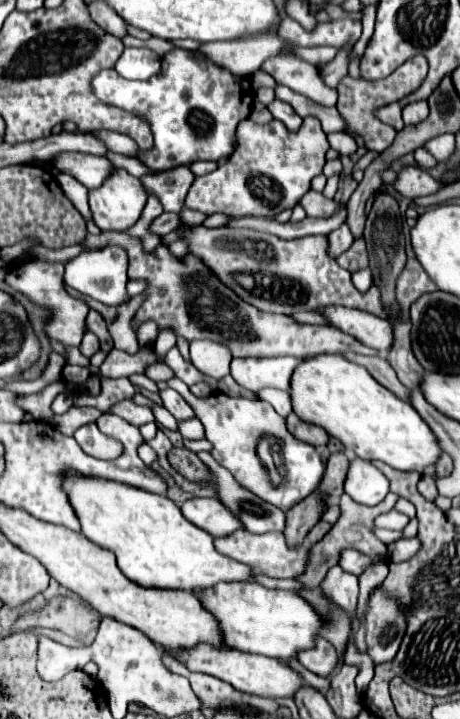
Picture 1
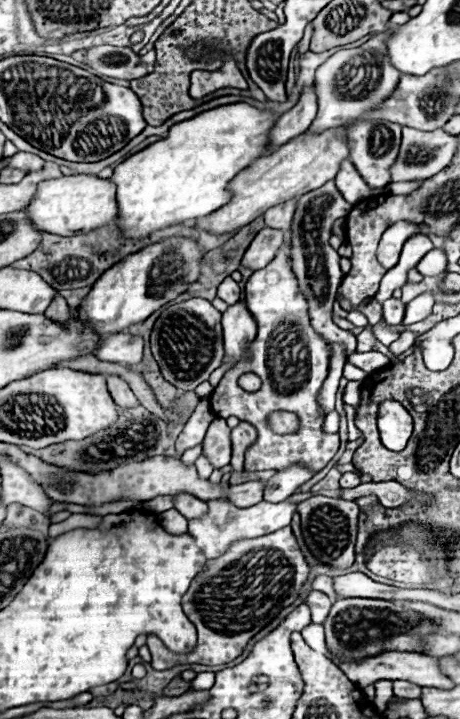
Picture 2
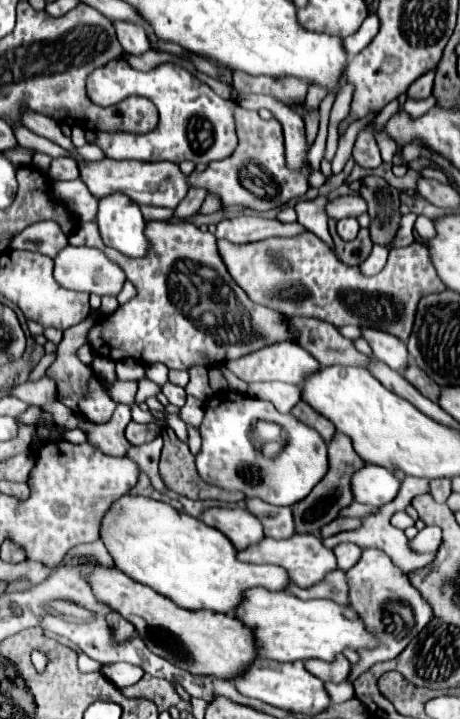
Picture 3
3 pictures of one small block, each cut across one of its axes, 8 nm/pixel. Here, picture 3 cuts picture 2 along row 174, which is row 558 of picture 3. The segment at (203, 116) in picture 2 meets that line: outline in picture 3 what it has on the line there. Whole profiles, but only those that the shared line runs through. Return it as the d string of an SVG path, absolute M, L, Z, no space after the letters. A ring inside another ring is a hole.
M126 494L116 498L100 520L100 540L110 552L114 564L126 576L190 610L208 608L220 614L232 614L240 604L244 590L254 586L284 590L288 584L284 568L236 560L236 548L222 532L178 512L168 502L158 502L146 496Z

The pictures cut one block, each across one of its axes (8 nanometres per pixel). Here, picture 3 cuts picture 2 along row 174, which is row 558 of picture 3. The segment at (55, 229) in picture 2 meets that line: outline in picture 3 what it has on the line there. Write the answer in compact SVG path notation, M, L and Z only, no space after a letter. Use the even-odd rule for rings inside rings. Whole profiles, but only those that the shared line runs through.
M78 558L82 578L90 584L98 602L110 606L124 620L134 624L144 644L160 658L166 658L174 666L192 674L214 674L218 678L234 678L246 670L256 658L256 644L252 632L234 616L208 612L208 610L186 610L176 606L170 598L134 582L116 566L98 564L92 558Z

